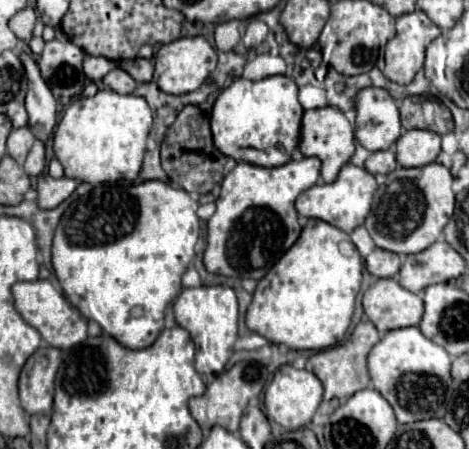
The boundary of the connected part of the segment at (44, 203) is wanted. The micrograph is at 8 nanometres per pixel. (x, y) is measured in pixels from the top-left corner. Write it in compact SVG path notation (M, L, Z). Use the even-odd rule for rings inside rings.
M41 175L37 183L37 193L39 193L39 207L41 209L55 209L59 203L63 203L77 187L77 181L73 179L53 179L51 175Z

